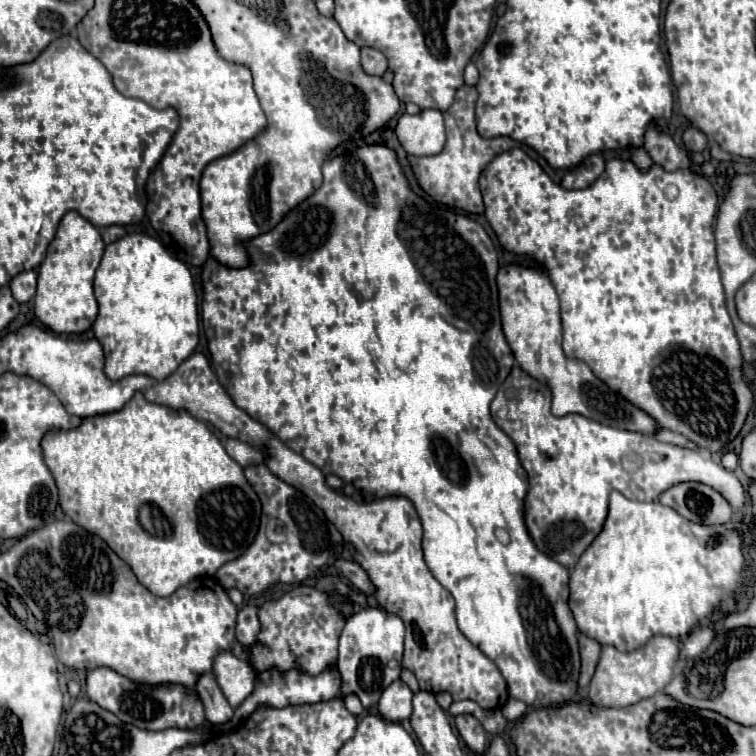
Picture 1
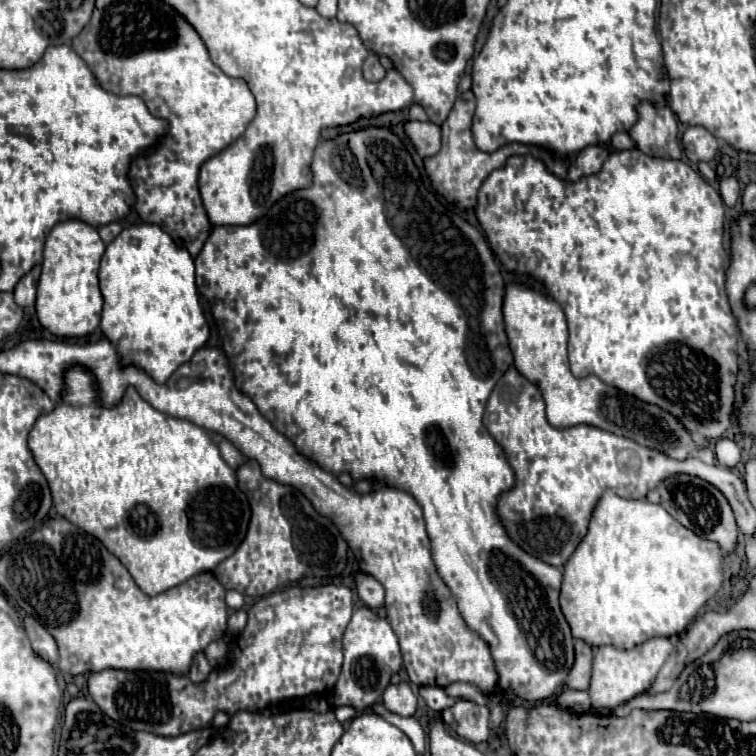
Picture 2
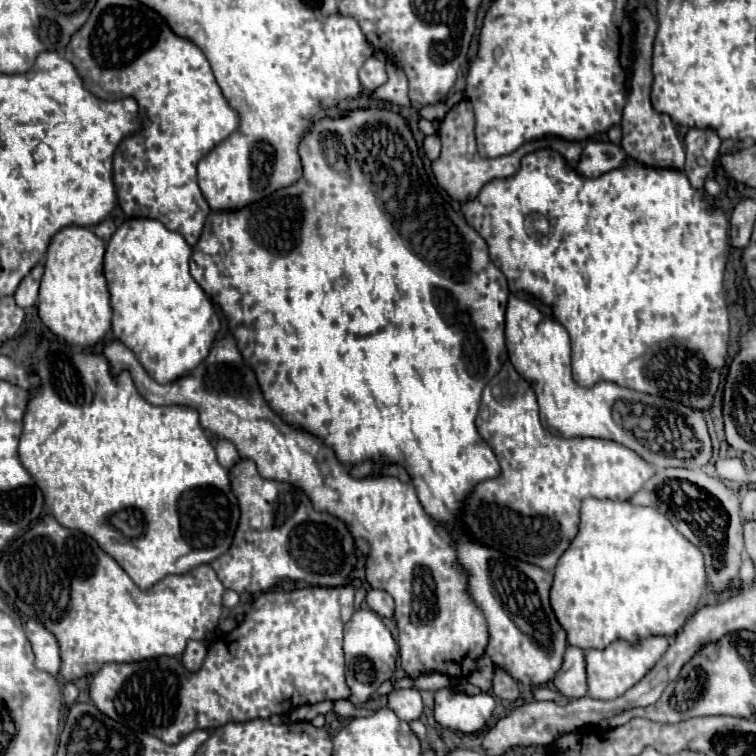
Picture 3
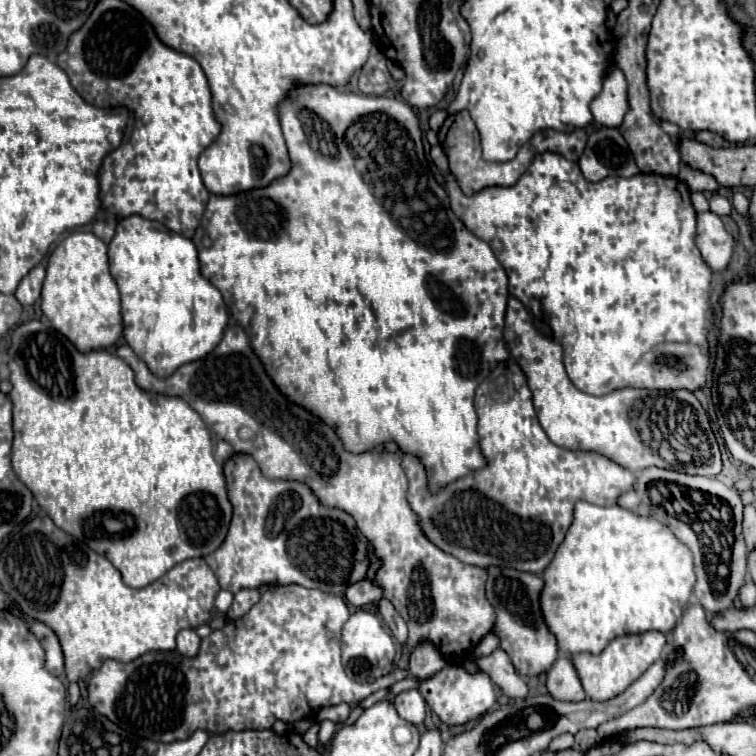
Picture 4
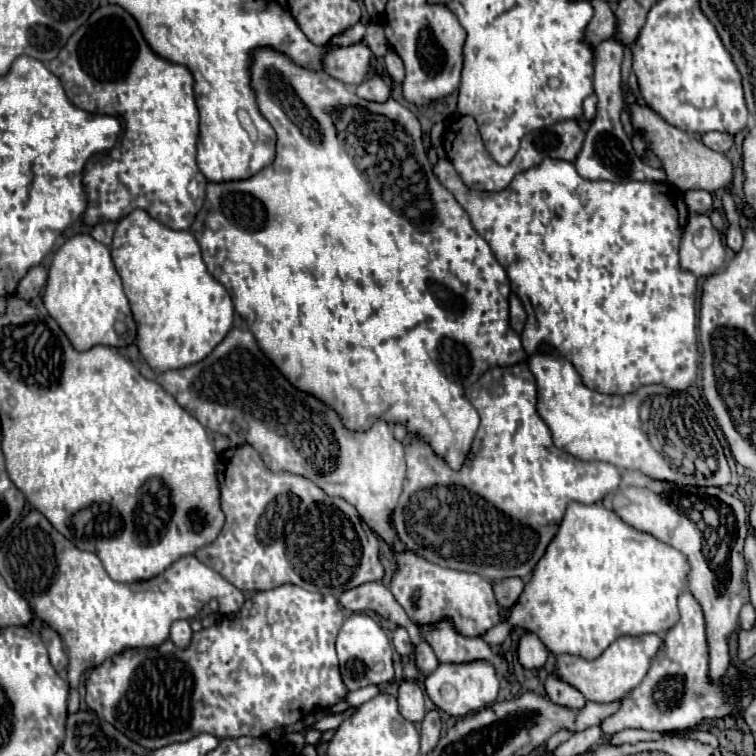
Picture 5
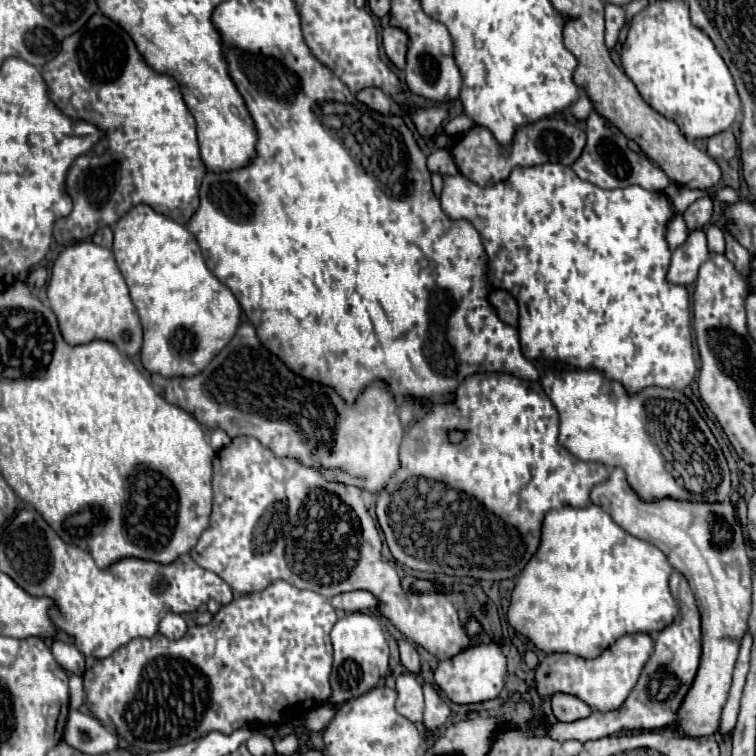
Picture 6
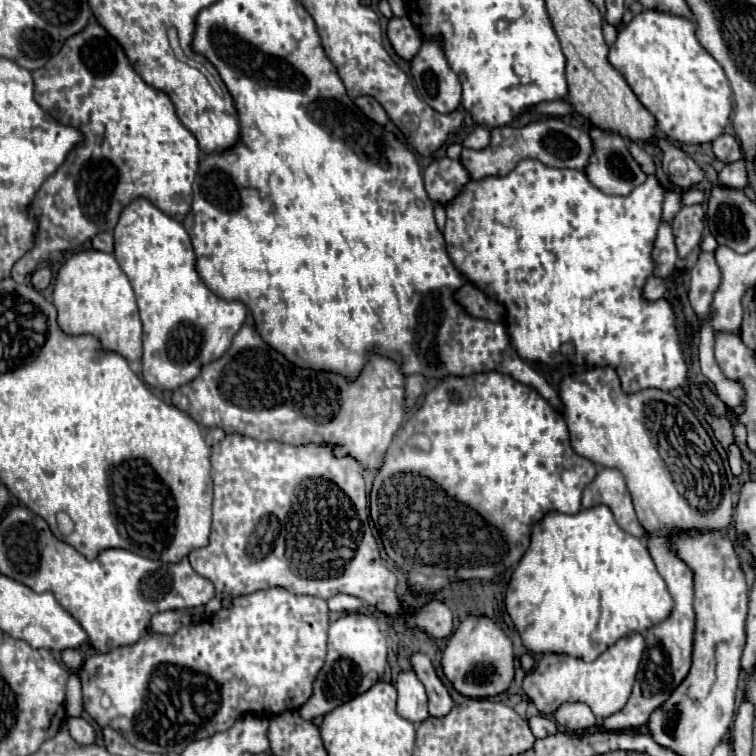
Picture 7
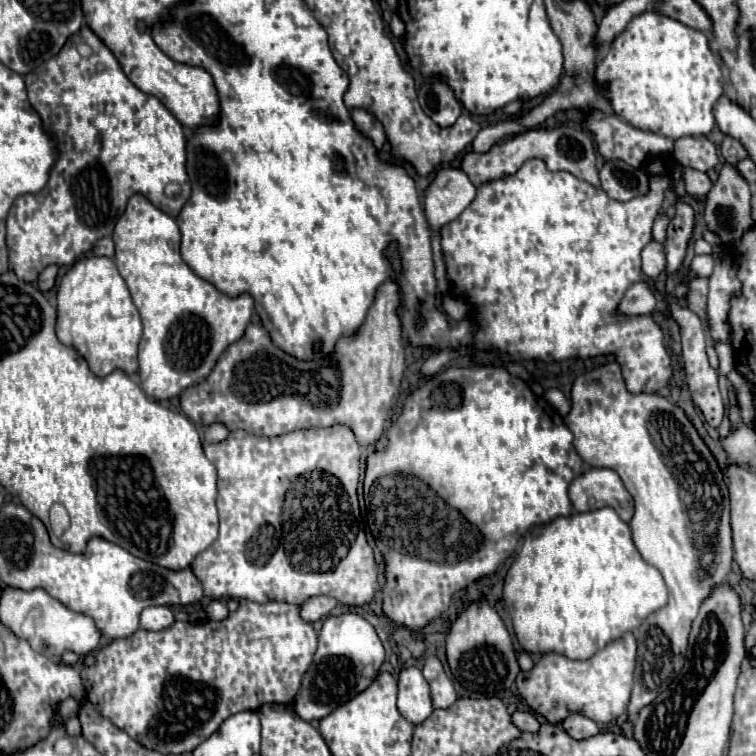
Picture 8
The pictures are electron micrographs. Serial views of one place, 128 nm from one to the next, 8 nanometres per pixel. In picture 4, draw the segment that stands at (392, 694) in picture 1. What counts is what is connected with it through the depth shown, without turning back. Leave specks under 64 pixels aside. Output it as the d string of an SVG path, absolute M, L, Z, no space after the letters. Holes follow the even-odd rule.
M404 690L394 698L394 706L400 718L408 720L410 724L422 724L426 716L426 702L418 690Z

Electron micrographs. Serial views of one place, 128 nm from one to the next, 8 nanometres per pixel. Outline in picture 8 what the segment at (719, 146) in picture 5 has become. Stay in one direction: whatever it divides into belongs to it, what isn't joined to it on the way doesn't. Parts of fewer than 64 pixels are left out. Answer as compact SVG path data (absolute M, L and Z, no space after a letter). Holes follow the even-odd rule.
M724 136L722 146L720 146L720 152L722 152L724 160L730 162L730 164L738 164L740 160L748 158L748 150L740 144L740 140L736 140L732 136Z

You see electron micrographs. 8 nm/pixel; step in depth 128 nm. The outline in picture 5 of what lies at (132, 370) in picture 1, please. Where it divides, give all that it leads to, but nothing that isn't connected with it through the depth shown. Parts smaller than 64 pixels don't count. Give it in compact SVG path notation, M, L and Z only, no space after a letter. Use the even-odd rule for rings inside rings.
M138 208L118 222L112 260L138 324L140 356L156 374L204 360L232 328L234 304L230 294L208 274L192 232L172 230Z

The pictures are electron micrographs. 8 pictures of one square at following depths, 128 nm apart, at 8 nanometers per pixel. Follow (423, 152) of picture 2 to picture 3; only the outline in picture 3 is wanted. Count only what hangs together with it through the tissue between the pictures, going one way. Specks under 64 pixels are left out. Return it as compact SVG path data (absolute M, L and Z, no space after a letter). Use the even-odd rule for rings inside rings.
M426 136L424 150L426 150L426 156L430 160L436 160L440 156L440 138L438 136Z

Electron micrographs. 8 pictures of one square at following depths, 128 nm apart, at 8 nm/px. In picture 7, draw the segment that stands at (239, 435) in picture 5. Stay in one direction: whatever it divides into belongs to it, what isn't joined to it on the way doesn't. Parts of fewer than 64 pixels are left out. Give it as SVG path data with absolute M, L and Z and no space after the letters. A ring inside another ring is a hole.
M244 324L222 358L206 364L198 378L174 390L172 404L188 412L198 424L218 426L226 434L246 434L260 442L332 442L338 446L338 456L348 452L362 468L370 470L382 464L384 452L402 424L404 378L394 360L376 352L368 354L354 382L334 372L302 370L270 348L252 326Z

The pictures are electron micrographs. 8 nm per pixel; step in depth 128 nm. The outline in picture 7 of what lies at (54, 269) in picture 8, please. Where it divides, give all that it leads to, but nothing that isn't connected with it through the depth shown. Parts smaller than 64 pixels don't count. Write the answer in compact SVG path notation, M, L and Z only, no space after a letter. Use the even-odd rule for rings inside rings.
M38 268L34 274L32 274L32 286L36 288L36 290L44 290L44 288L48 288L48 284L50 284L50 280L52 280L52 272L50 272L50 268Z

